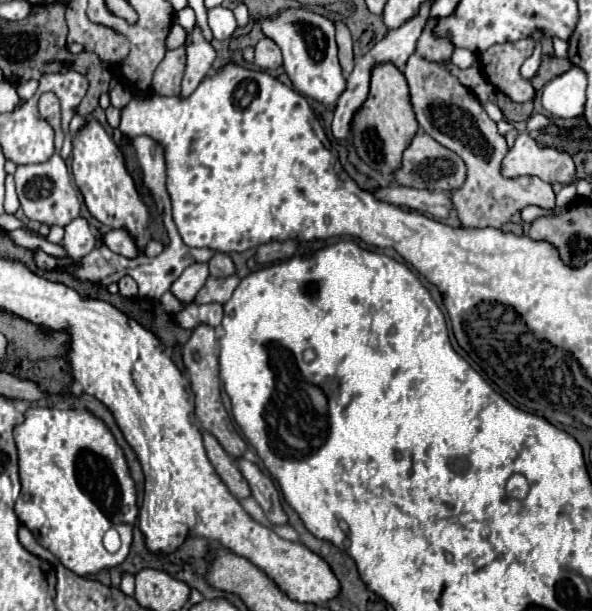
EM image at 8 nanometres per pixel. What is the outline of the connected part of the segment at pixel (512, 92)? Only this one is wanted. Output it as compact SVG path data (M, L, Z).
M533 38L495 44L479 54L481 72L499 92L507 94L511 100L529 102L537 92L531 82L521 76L521 64L531 56L533 48Z

